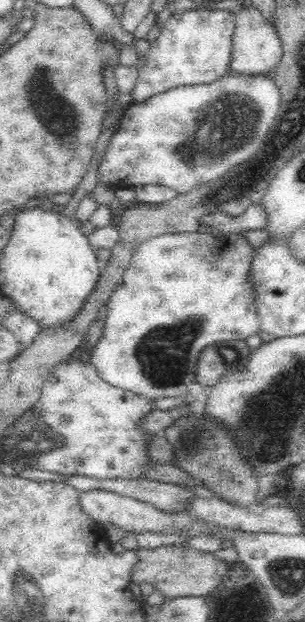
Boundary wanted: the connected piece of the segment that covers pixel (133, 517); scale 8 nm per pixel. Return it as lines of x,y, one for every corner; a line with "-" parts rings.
89,488
85,491
80,491
80,496
81,506
85,508
85,511
93,519
104,525
107,525
107,523
115,524
123,531
129,530
135,533
144,533
149,531
181,531
181,529
185,529
185,527
191,523
191,514
163,513
148,503
103,488

